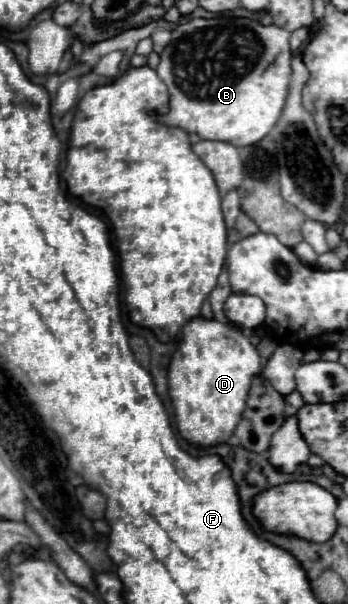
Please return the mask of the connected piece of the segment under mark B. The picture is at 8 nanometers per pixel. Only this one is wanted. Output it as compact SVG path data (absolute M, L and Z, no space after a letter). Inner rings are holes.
M235 16L191 18L173 30L171 42L161 52L157 74L165 82L171 102L169 112L157 120L183 128L185 132L195 132L205 140L225 140L233 146L257 144L271 132L285 108L291 72L289 32L283 28L275 24L263 26L257 20Z

